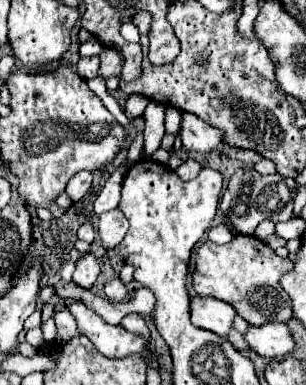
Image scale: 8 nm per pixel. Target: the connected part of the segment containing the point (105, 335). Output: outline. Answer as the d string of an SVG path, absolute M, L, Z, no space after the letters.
M78 300L70 302L68 310L78 322L78 332L84 334L96 346L98 352L110 358L124 358L126 354L146 356L144 340L140 336L124 330L122 326L106 324L102 316L98 316L94 310L86 308Z

